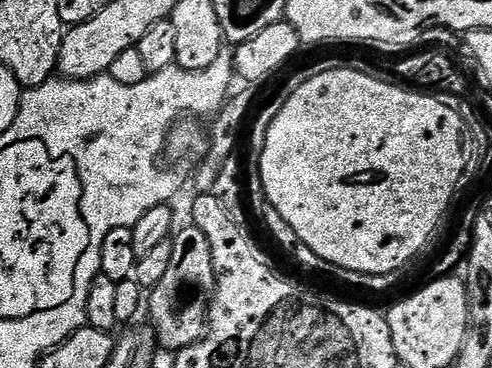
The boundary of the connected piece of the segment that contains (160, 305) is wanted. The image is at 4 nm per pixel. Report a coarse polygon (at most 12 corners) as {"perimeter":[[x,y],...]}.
{"perimeter":[[192,224],[171,238],[147,294],[162,351],[205,337],[215,288],[211,244]]}

